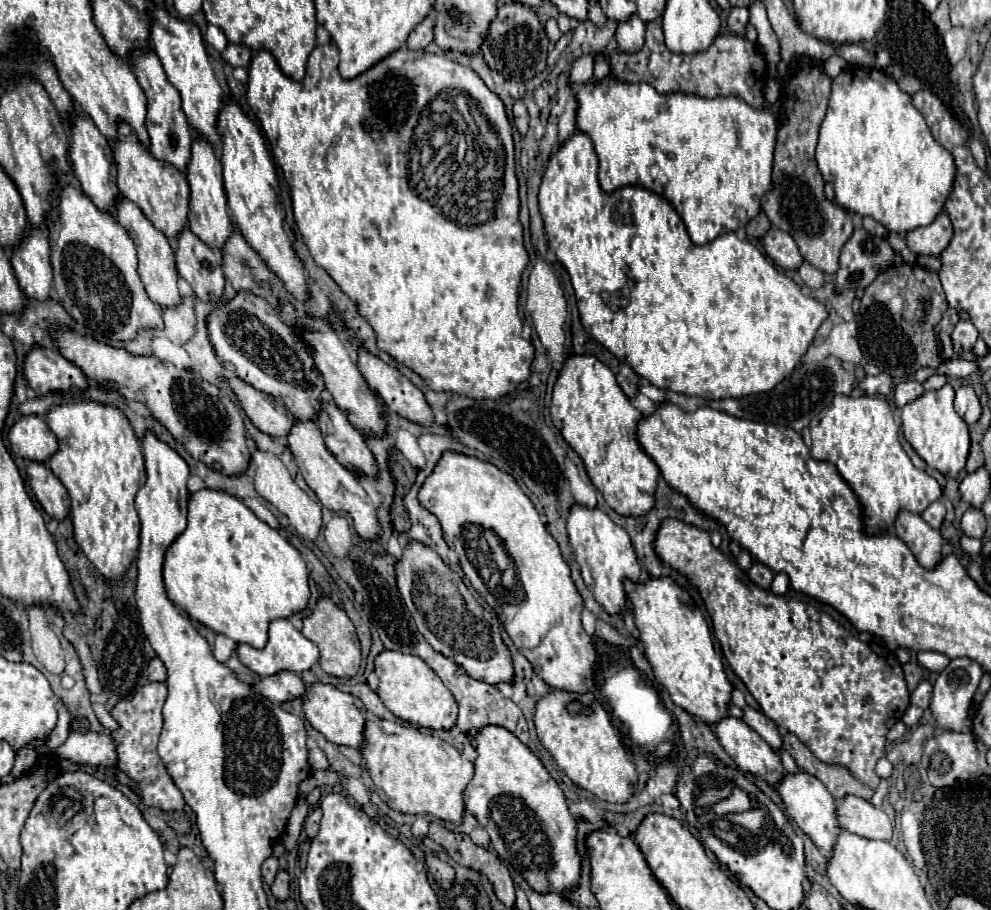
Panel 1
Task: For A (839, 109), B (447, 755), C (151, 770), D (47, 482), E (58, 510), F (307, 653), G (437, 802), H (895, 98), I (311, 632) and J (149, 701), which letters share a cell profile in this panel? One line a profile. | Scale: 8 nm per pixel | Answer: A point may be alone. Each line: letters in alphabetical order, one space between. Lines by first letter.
A H
B G
C J
D E
F
I

